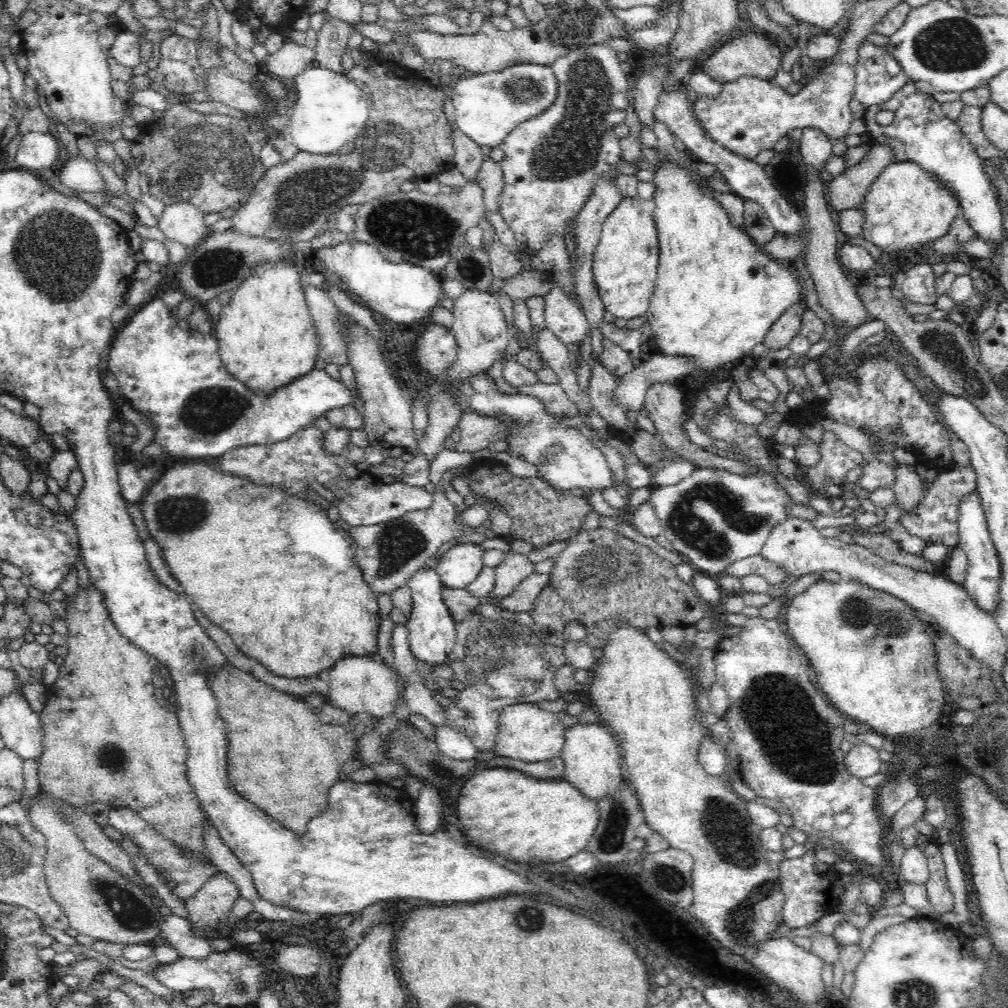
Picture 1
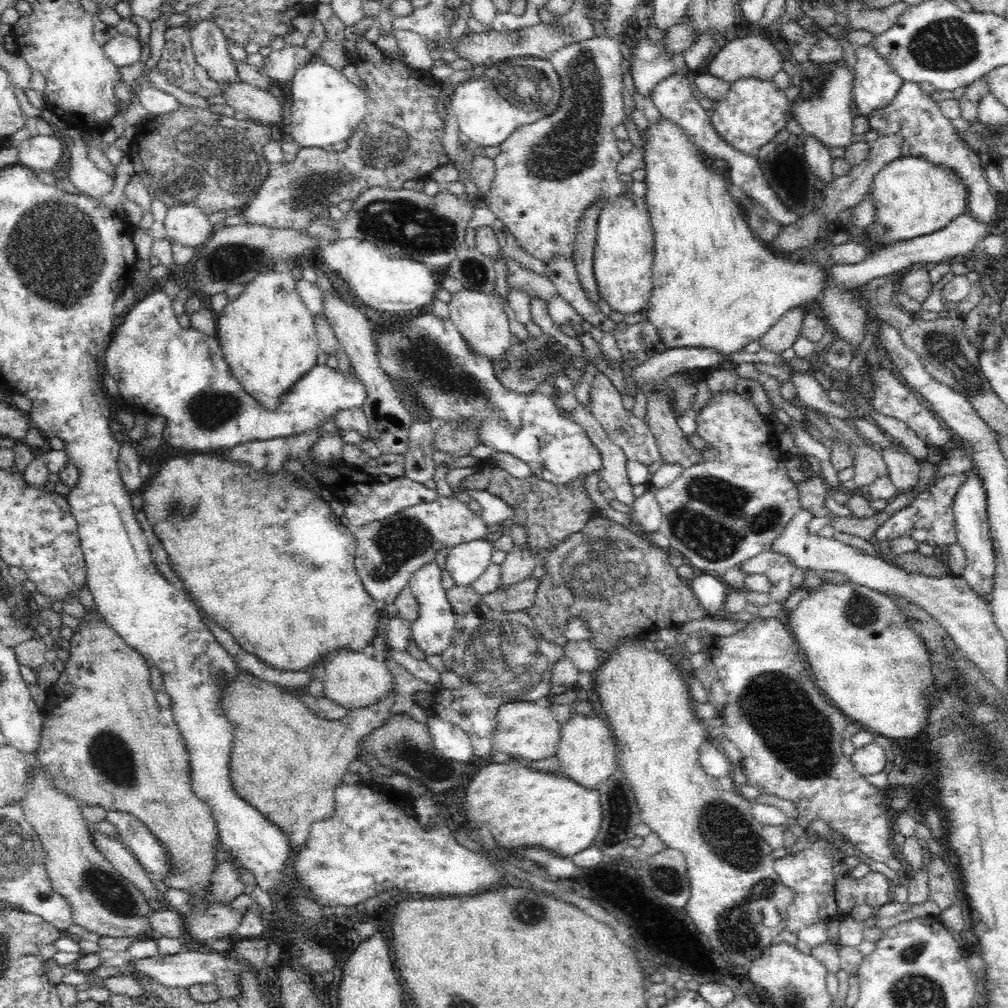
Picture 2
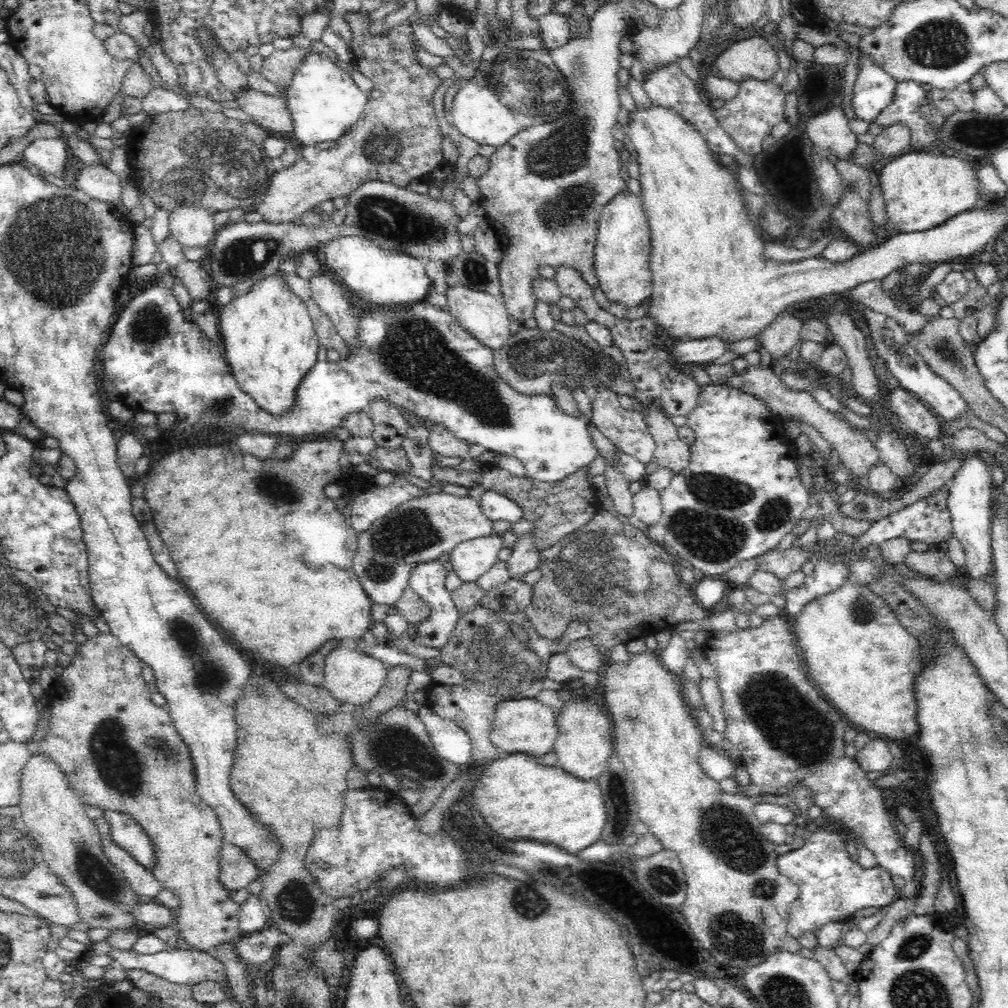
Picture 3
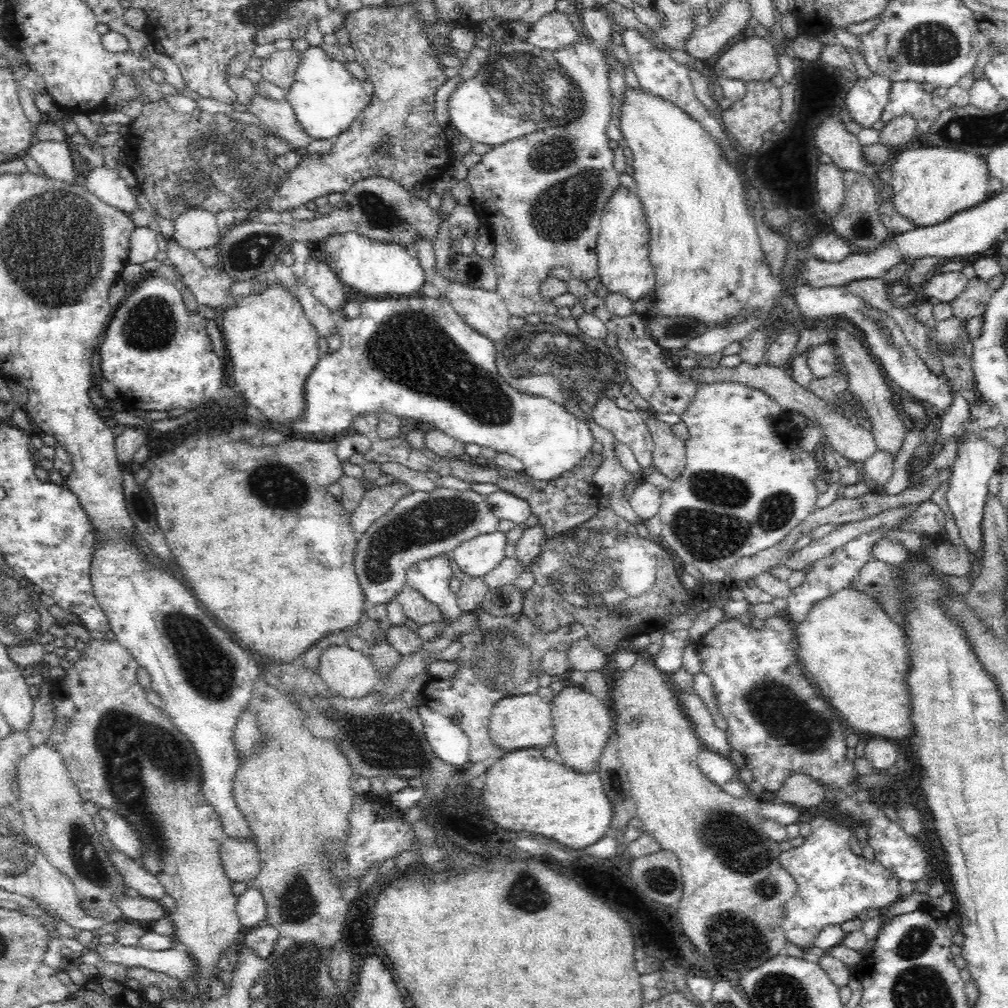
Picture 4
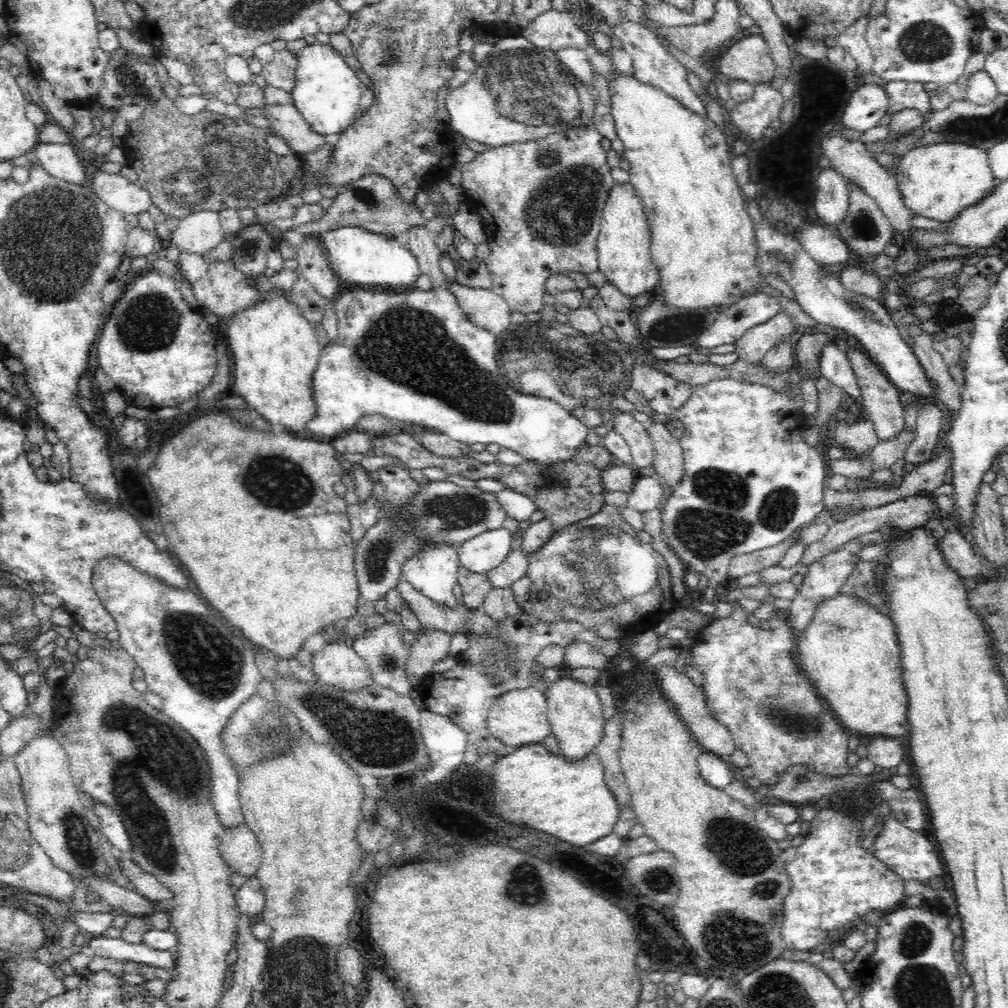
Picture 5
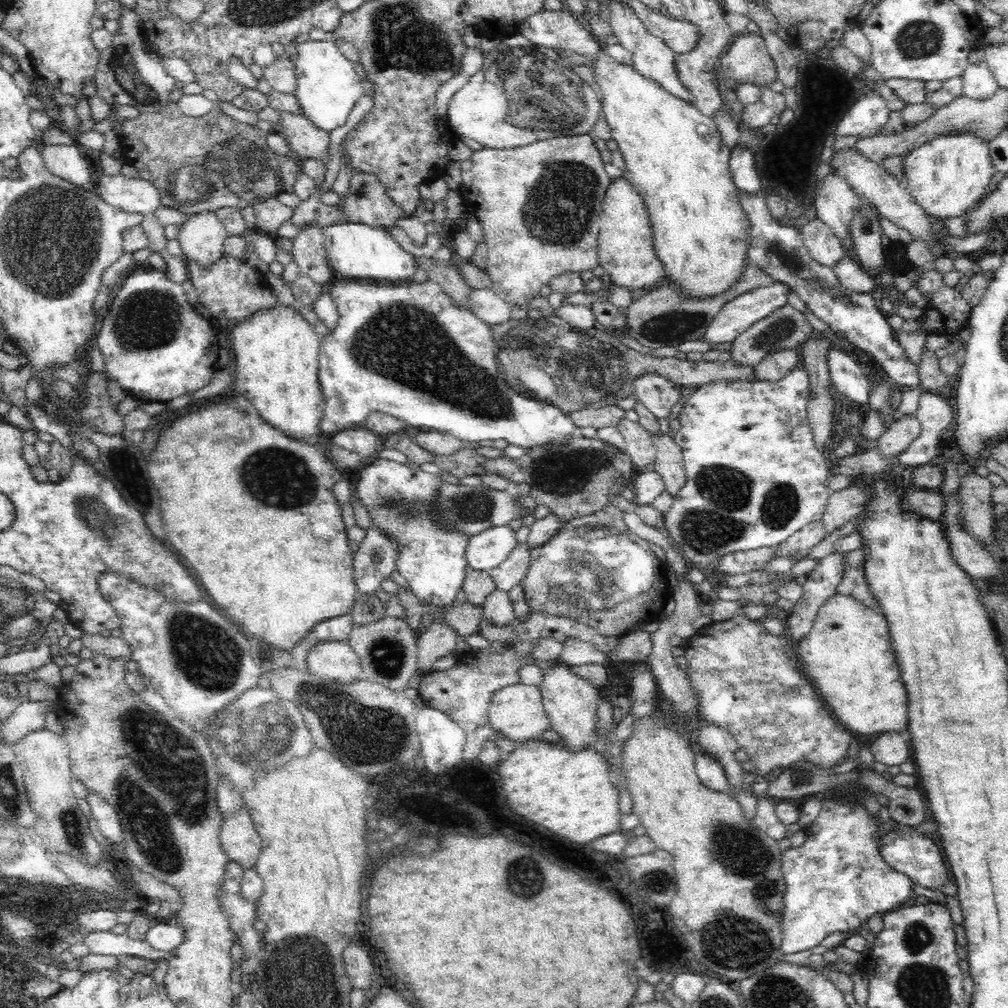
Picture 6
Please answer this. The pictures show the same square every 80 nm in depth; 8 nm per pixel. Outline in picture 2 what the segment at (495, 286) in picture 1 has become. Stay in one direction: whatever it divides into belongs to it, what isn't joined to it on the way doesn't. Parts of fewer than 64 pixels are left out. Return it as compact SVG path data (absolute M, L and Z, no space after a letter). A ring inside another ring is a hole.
M512 258L506 261L507 277L506 283L510 289L522 289L534 298L541 298L548 301L554 296L559 296L556 285L548 275L540 275L521 267L521 263Z

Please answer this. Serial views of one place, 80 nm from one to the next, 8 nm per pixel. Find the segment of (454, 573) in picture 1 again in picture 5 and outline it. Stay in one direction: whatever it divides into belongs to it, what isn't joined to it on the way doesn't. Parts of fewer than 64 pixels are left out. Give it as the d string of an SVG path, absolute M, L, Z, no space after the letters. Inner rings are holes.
M504 527L484 531L459 546L461 566L474 573L487 574L507 558L512 540L512 532Z

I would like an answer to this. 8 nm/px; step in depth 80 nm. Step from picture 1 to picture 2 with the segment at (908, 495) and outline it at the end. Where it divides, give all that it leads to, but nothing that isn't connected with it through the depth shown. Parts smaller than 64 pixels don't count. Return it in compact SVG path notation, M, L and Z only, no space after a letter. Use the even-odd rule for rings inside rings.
M890 446L881 453L884 463L888 466L888 474L898 494L912 492L918 482L920 463L908 452L897 452Z

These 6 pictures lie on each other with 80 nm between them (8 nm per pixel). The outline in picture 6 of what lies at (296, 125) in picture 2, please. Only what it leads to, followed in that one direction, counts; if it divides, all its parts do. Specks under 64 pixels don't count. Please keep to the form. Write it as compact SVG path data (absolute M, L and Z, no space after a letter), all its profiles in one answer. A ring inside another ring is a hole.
M308 39L297 45L298 58L295 61L297 76L297 97L304 116L308 117L316 128L332 131L344 126L348 114L361 96L364 95L361 78L354 71L354 62L348 60L336 45L336 41Z

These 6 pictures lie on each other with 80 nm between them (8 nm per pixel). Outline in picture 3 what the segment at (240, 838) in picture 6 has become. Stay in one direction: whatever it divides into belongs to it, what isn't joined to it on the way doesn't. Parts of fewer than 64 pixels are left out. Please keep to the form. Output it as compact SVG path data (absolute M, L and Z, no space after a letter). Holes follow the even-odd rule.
M224 843L219 852L220 855L220 883L228 889L228 893L247 888L252 881L258 880L260 871L250 861L246 851L234 846L234 844Z

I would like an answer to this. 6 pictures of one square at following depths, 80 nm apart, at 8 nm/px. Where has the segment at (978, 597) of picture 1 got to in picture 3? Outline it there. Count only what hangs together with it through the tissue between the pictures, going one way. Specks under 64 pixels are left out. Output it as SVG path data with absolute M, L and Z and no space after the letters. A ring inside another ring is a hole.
M972 454L962 460L962 468L951 480L948 492L948 509L951 514L953 532L962 543L966 553L964 575L969 579L981 579L992 572L993 548L991 547L991 509L993 504L993 483L991 464L982 454Z

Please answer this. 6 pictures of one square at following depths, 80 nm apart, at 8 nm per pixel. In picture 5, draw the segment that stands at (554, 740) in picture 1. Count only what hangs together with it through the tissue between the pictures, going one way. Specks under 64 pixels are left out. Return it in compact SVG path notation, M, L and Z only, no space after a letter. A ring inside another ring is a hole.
M532 686L509 690L497 696L489 711L487 727L490 729L490 733L504 745L514 749L530 743L542 744L544 738L551 734L544 691Z

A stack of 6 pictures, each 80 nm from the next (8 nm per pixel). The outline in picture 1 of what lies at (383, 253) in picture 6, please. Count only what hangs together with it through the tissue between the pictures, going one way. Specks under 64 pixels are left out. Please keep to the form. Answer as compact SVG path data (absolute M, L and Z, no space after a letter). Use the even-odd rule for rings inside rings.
M347 239L336 246L324 247L319 253L324 261L324 268L332 274L336 274L344 284L348 286L348 290L358 298L359 304L376 310L378 314L386 316L392 322L398 322L400 326L419 325L429 319L431 310L440 305L440 301L446 297L442 288L442 275L430 271L426 267L412 264L410 262L394 263L388 262L384 255L372 244L362 242L356 239Z

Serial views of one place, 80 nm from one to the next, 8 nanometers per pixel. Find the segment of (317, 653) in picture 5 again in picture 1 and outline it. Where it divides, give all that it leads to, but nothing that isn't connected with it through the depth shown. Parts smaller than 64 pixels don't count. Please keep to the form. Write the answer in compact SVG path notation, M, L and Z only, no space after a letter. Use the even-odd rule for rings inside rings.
M346 655L335 662L329 670L329 675L329 701L349 715L362 713L380 720L396 710L399 698L399 688L396 684L398 677L384 663L374 661L371 657Z

